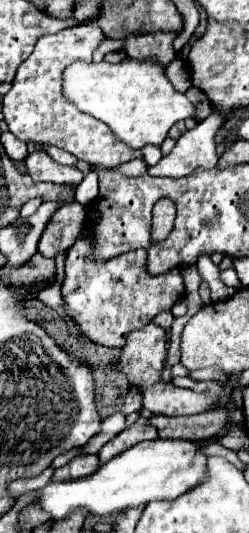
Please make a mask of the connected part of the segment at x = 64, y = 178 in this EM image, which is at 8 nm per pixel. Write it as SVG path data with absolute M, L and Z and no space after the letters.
M40 149L32 151L26 157L26 171L36 181L50 181L56 185L72 185L72 187L76 187L84 177L82 171L78 171L76 167L56 163L46 151Z

